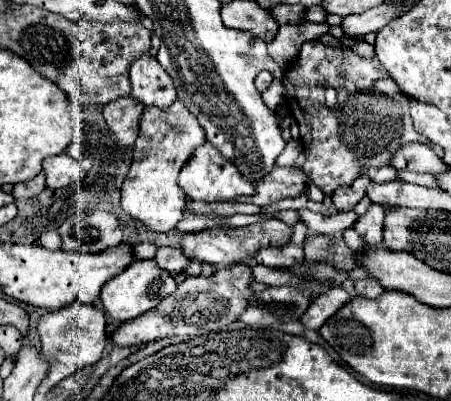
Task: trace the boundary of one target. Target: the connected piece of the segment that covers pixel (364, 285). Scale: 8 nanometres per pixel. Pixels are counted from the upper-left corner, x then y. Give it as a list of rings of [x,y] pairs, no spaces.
[[[372,277],[358,279],[358,281],[354,283],[354,289],[356,289],[358,295],[368,297],[368,299],[378,299],[378,297],[384,293],[384,289],[382,289],[376,281],[372,281]]]

